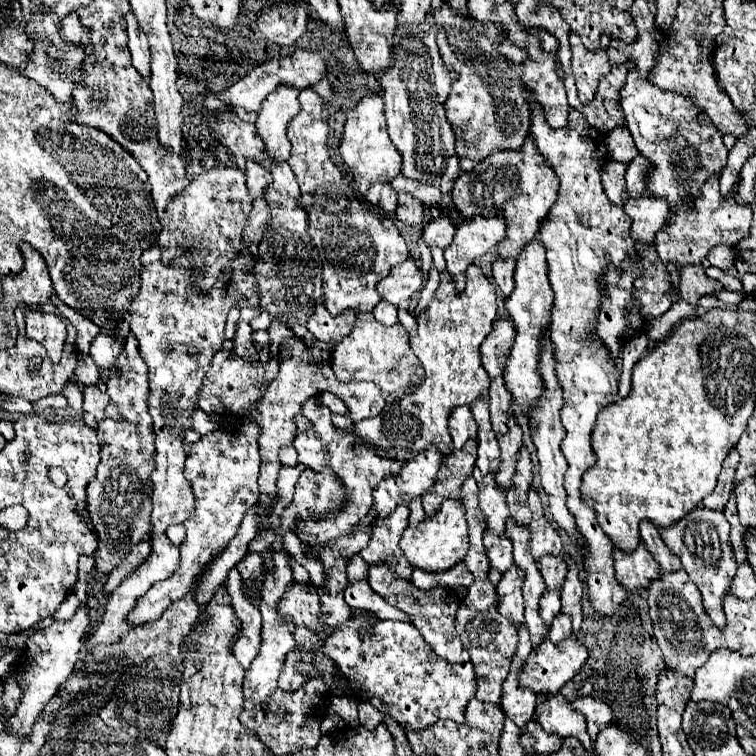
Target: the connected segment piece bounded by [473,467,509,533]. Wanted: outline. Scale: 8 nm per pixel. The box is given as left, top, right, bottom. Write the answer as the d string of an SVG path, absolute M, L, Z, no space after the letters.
M475 467L473 477L479 485L479 505L481 505L481 511L485 513L485 517L487 517L487 531L503 533L505 521L509 517L509 509L507 509L507 503L505 503L505 491L497 487L495 473L483 475Z

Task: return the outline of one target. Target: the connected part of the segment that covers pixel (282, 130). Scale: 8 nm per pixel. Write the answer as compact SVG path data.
M279 85L257 111L257 133L265 141L266 153L275 161L287 161L291 152L291 143L287 139L287 125L299 113L297 101L299 89L289 85Z

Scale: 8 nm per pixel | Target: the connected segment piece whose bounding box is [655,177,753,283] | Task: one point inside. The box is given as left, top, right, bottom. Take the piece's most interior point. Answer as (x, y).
(686, 238)

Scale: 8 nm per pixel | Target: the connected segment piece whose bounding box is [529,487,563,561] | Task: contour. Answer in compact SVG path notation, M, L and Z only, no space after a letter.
M533 487L529 491L529 509L533 513L529 527L531 527L531 553L533 553L535 561L539 561L547 553L561 555L563 553L561 535L553 527L551 519L545 517L541 499L539 499L539 495L537 495L537 491Z

